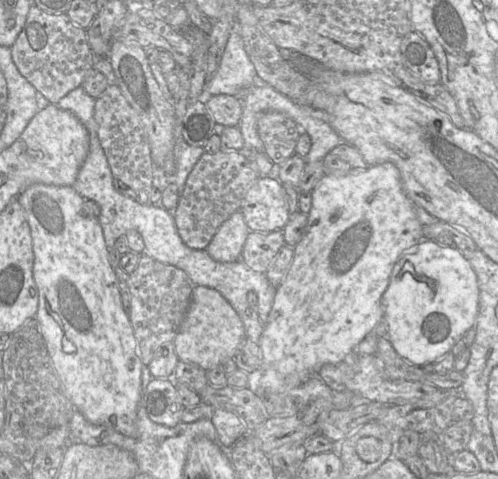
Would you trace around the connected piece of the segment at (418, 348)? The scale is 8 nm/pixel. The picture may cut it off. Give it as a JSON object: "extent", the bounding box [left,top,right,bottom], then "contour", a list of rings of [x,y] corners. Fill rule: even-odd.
{"extent":[382,239,479,366],"contour":[[[422,239],[417,251],[400,257],[393,266],[388,286],[382,295],[382,318],[388,325],[388,340],[396,353],[405,361],[421,366],[426,362],[436,362],[450,352],[456,341],[471,327],[475,327],[479,306],[477,276],[469,261],[455,246],[442,246],[432,239]],[[406,261],[410,262],[417,276],[432,279],[435,289],[418,281],[409,272],[403,272]]]}

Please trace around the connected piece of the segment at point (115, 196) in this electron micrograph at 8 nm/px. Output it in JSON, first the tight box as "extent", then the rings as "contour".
{"extent":[55,86,277,342],"contour":[[[79,86],[61,98],[55,105],[74,114],[89,133],[89,151],[72,187],[83,199],[93,200],[100,207],[97,219],[102,228],[106,247],[114,247],[117,238],[125,235],[129,230],[136,230],[143,239],[144,254],[161,263],[183,270],[195,285],[211,287],[219,291],[242,320],[246,337],[254,342],[259,342],[264,324],[267,322],[273,306],[277,287],[270,284],[265,273],[252,270],[241,259],[221,263],[212,259],[206,250],[189,248],[177,232],[171,211],[166,210],[160,204],[140,204],[116,190],[107,158],[97,135],[97,124],[94,119],[95,101],[95,98],[87,94],[82,86]]]}

